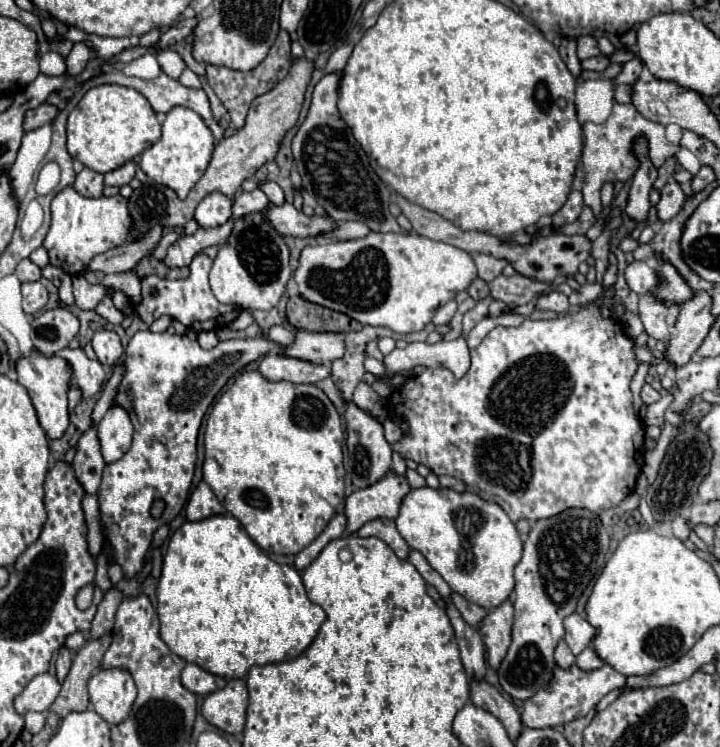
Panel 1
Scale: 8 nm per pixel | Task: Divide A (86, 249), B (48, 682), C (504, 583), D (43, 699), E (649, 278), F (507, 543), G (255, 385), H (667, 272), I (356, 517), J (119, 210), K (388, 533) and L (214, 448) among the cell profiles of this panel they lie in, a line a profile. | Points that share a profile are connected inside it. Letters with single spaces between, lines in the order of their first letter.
A J
B D
C F
E
G L
H
I
K

